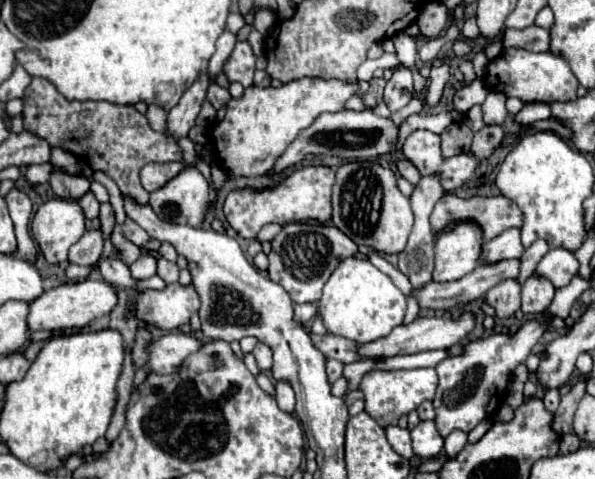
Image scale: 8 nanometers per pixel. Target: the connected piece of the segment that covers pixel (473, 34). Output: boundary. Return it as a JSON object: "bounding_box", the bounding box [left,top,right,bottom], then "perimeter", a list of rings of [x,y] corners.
{"bounding_box":[461,16,479,42],"perimeter":[[[475,16],[465,19],[461,33],[469,42],[473,42],[478,38],[479,28]]]}

